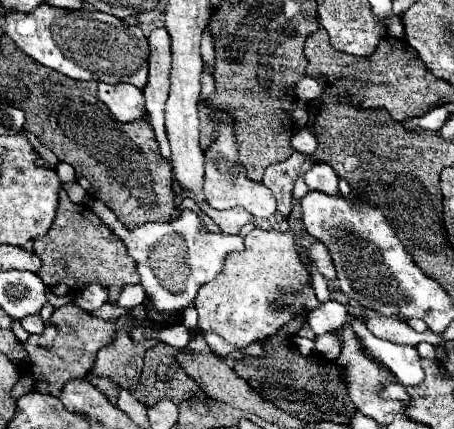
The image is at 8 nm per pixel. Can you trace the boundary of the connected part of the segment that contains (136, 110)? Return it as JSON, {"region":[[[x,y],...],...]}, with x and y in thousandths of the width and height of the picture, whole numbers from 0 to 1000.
{"region":[[[216,196],[216,228],[264,284],[295,284],[322,266],[317,219],[291,196]]]}

